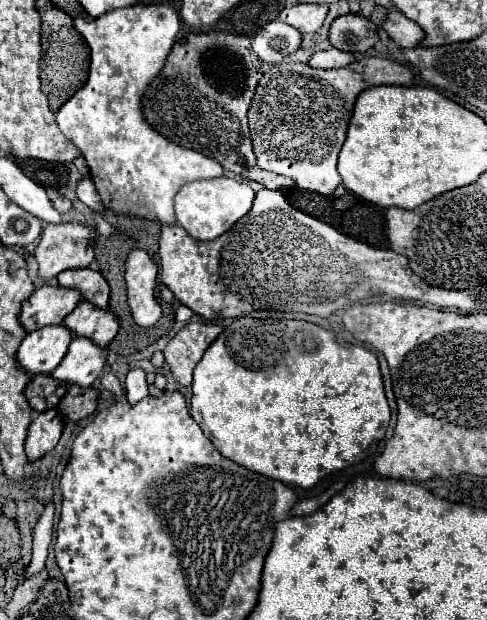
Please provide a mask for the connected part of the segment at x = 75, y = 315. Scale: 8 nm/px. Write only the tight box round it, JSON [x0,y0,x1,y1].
[64,302,118,348]

